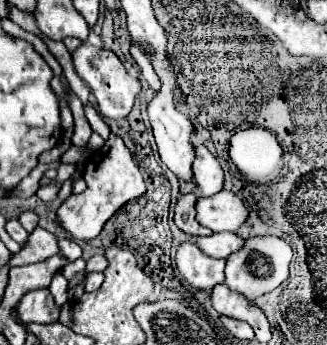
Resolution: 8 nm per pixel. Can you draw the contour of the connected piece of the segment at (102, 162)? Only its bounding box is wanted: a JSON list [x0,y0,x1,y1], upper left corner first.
[58,134,146,240]

